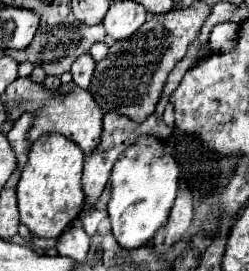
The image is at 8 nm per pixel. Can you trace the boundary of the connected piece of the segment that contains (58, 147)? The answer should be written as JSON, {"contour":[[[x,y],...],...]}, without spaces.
{"contour":[[[41,134],[33,142],[27,166],[23,168],[17,184],[21,222],[29,228],[33,236],[57,238],[79,216],[83,206],[83,162],[83,150],[75,142],[69,142],[69,138],[65,138],[63,134]]]}

